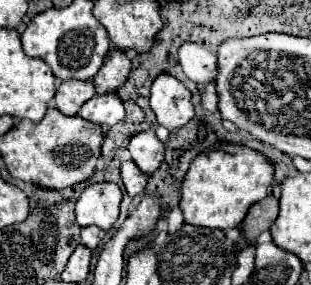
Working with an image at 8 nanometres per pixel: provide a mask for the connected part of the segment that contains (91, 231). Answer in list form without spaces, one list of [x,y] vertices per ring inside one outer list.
[[[85,226],[85,228],[81,228],[81,242],[87,248],[91,248],[91,250],[95,250],[105,236],[107,236],[107,232],[103,228],[97,228],[97,226]]]

